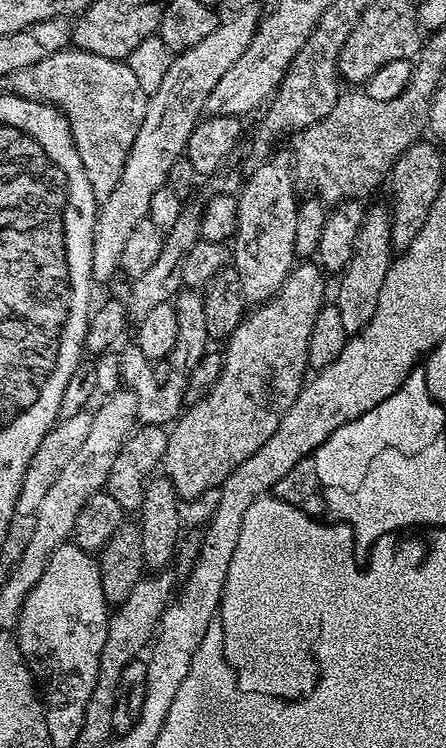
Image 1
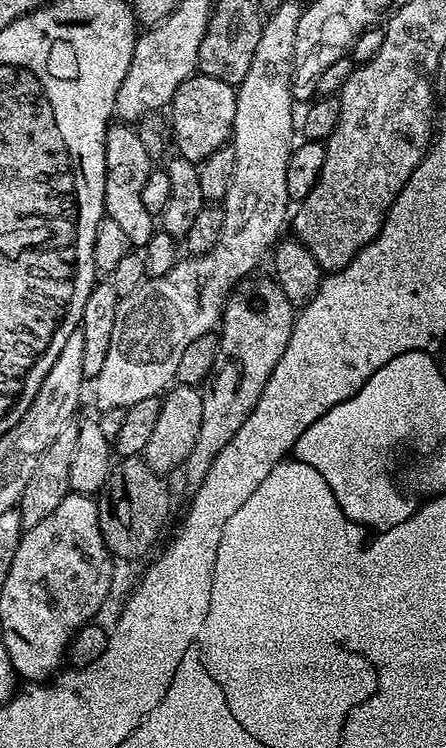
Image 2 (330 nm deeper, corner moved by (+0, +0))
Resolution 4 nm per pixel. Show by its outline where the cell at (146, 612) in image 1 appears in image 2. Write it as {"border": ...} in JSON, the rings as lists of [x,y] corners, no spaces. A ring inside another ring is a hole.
{"border":[[[259,276],[241,280],[224,304],[218,325],[218,358],[214,358],[212,372],[200,388],[202,430],[198,430],[198,442],[194,442],[194,450],[190,450],[190,458],[182,466],[192,490],[204,481],[222,446],[238,434],[242,422],[246,422],[258,398],[262,398],[262,390],[270,374],[274,374],[274,366],[278,366],[286,342],[290,342],[294,319],[292,303],[282,294],[278,281]]]}

